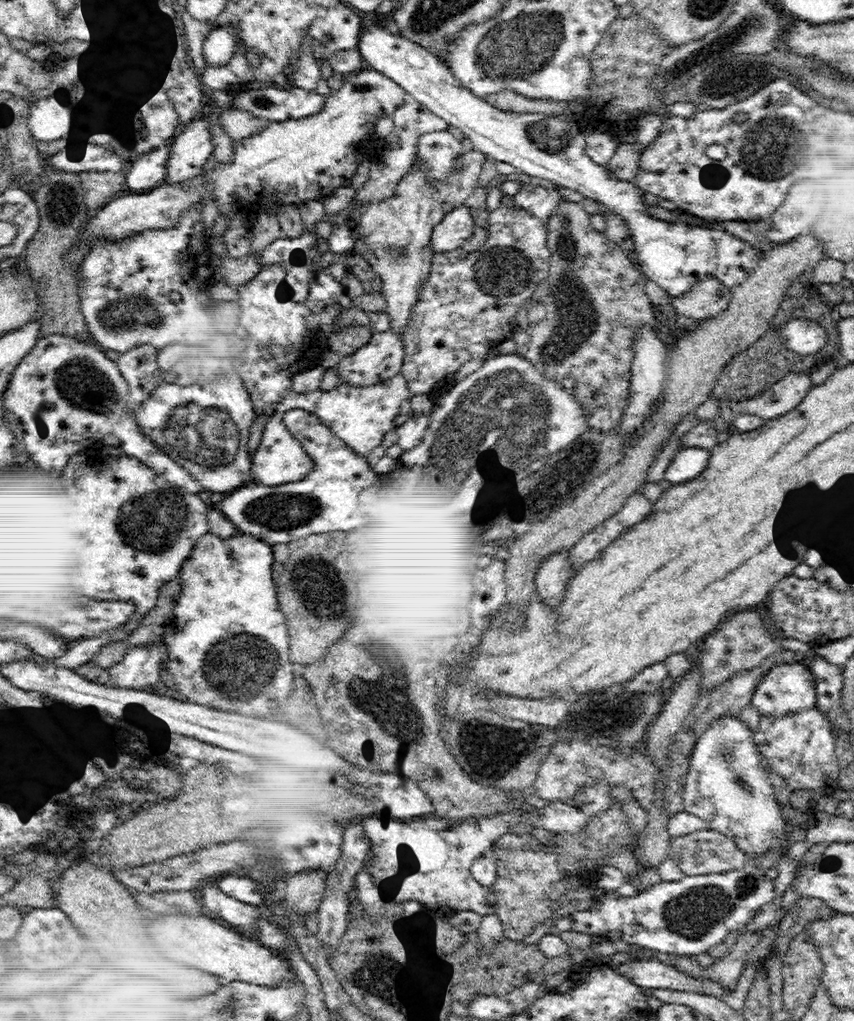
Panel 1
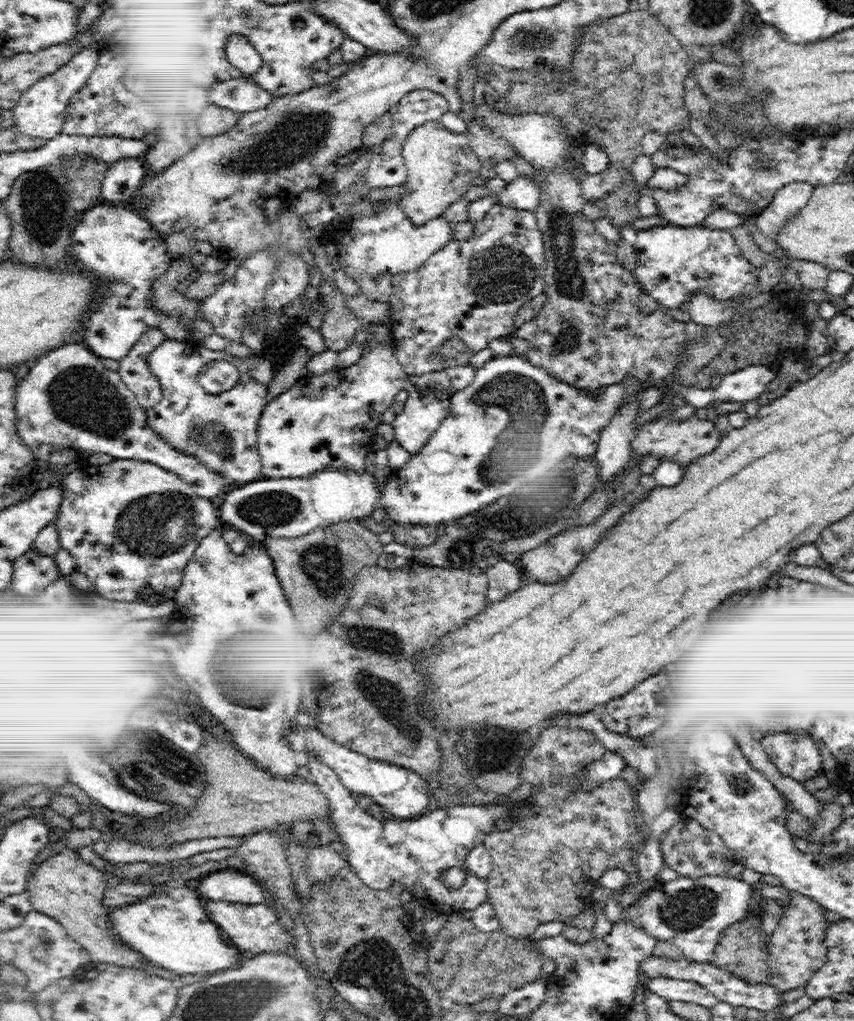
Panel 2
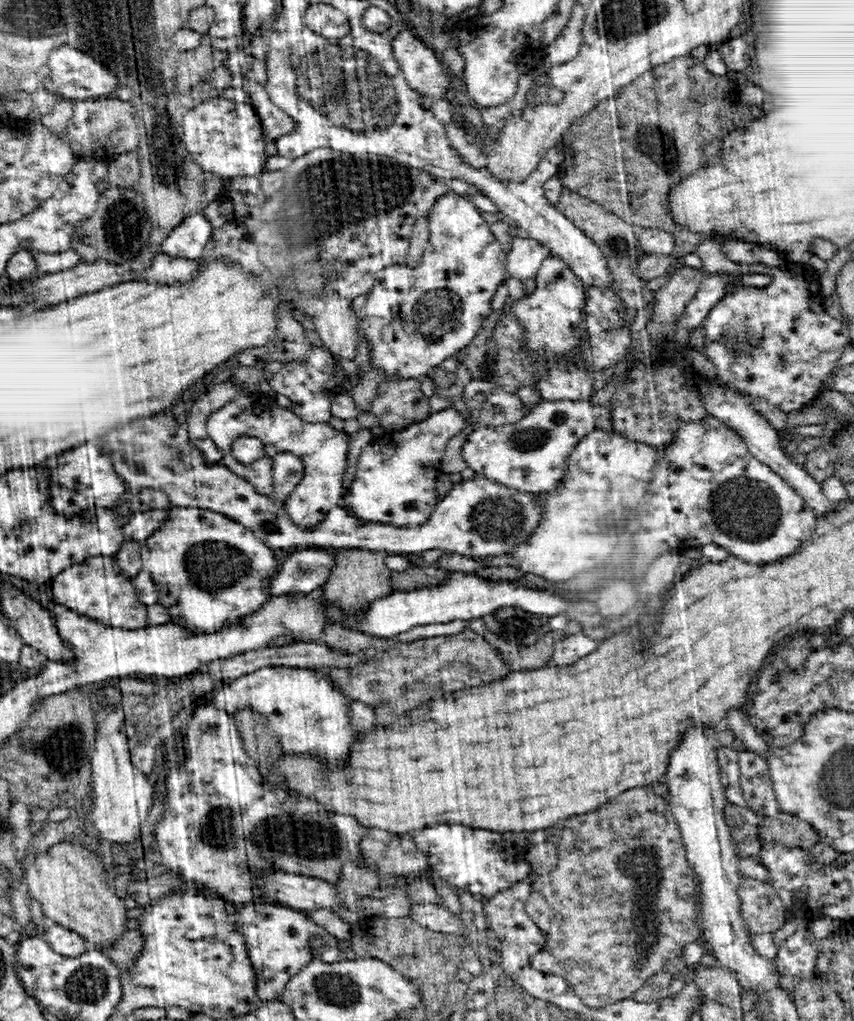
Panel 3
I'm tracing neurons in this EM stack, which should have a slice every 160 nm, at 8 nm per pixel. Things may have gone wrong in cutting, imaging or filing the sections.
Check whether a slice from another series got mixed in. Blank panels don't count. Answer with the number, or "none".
none

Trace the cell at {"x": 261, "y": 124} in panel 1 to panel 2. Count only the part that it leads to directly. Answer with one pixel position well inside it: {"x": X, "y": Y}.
{"x": 213, "y": 121}

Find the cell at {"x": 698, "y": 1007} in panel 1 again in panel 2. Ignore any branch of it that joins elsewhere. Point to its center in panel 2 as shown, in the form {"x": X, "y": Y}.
{"x": 671, "y": 990}

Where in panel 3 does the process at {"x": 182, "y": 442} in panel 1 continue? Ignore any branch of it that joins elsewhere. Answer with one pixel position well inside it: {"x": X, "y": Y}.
{"x": 324, "y": 452}

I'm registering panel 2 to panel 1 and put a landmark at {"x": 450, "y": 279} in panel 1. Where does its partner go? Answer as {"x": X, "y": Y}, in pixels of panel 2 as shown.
{"x": 449, "y": 277}

